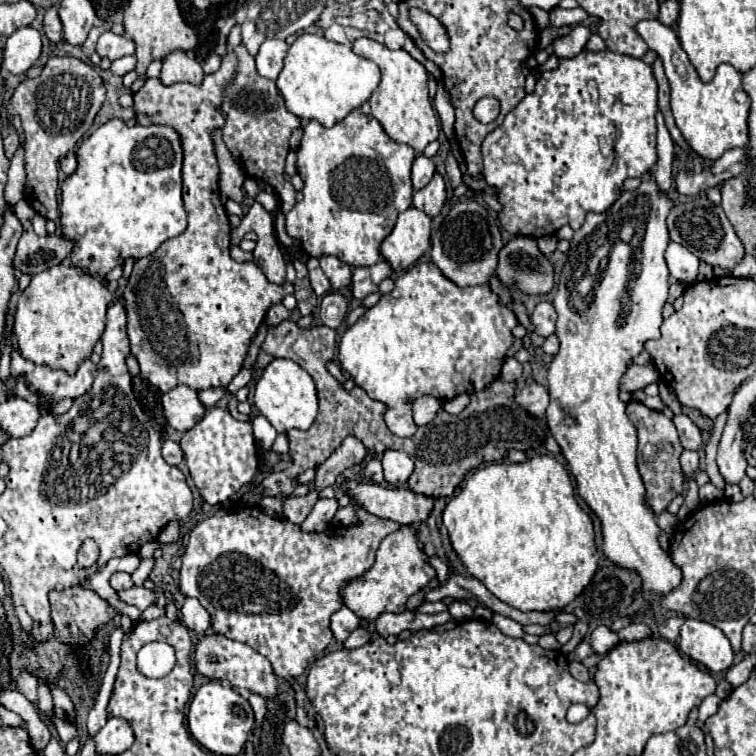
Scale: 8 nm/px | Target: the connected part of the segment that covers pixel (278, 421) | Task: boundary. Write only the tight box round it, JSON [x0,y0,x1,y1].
[253,359,319,433]

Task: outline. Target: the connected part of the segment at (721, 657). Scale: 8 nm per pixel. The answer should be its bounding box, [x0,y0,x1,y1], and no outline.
[679,619,733,675]

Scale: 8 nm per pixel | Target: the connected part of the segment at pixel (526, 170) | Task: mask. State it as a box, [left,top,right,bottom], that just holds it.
[483,49,657,237]

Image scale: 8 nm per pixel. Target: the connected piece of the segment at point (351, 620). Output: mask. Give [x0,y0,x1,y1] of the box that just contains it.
[331,607,359,641]

